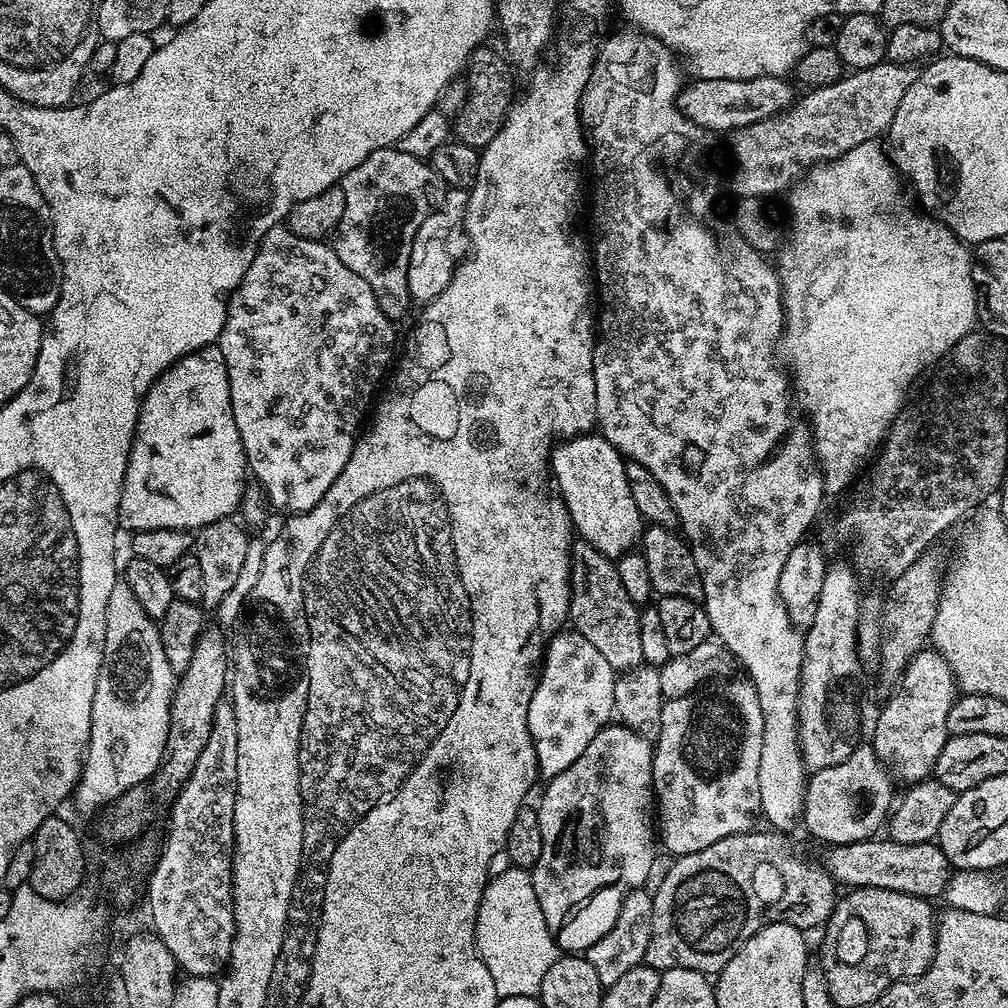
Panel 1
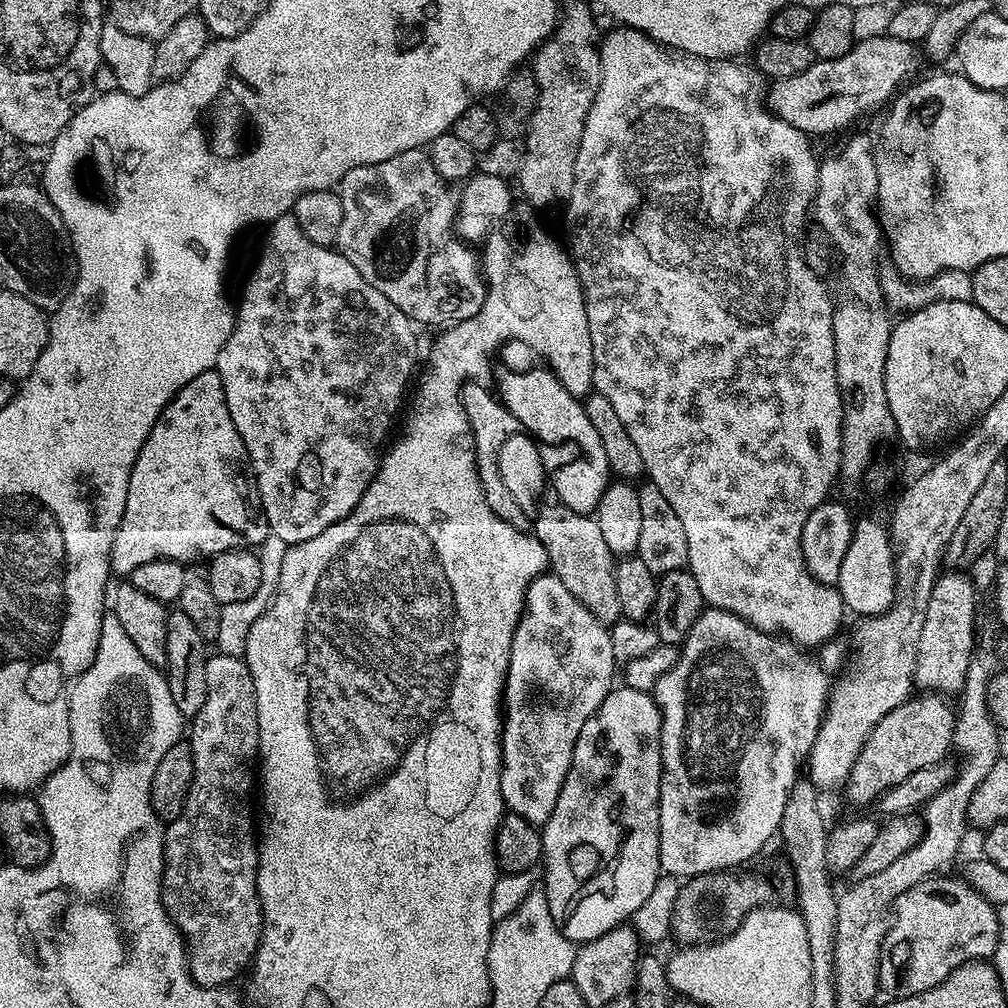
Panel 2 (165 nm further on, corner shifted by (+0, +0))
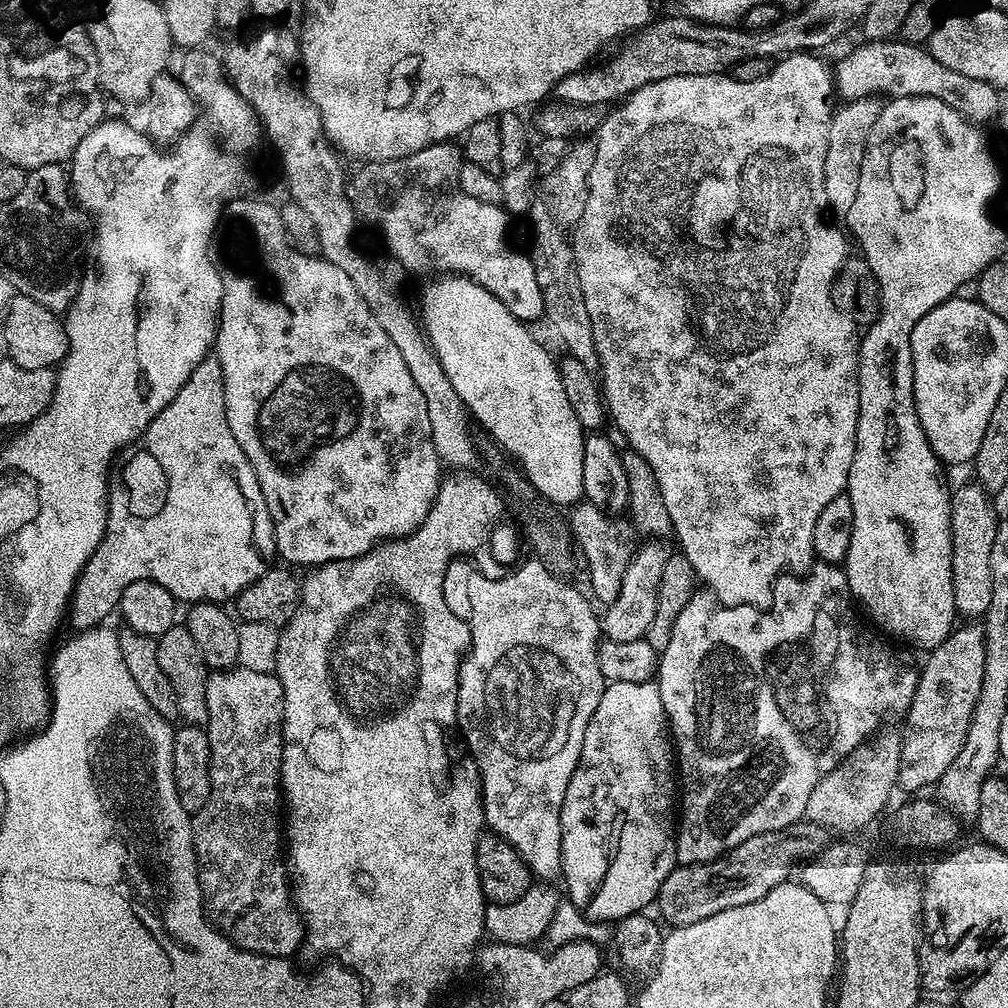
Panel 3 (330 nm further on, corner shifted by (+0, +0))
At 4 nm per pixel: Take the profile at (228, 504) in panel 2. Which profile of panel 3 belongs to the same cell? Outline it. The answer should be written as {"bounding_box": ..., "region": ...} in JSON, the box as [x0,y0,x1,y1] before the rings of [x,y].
{"bounding_box":[70,354,277,630],"region":[[[210,354],[205,360],[198,362],[198,366],[194,366],[194,374],[190,374],[190,378],[186,378],[186,386],[182,386],[182,390],[178,390],[178,394],[174,394],[174,402],[170,402],[170,406],[166,406],[166,410],[162,410],[162,414],[158,414],[158,418],[154,418],[154,422],[150,422],[150,426],[146,426],[144,433],[133,444],[129,444],[115,457],[114,467],[108,481],[106,530],[102,542],[96,547],[94,554],[86,562],[79,579],[76,580],[76,588],[72,592],[70,601],[70,620],[72,616],[73,629],[76,630],[97,627],[101,622],[107,621],[104,619],[111,612],[113,615],[119,609],[122,590],[126,590],[126,586],[130,586],[130,582],[138,582],[139,580],[149,580],[150,582],[158,582],[158,586],[166,586],[166,590],[170,590],[170,594],[177,602],[184,603],[185,600],[185,605],[188,606],[194,604],[223,605],[225,602],[235,601],[240,592],[246,590],[246,586],[250,586],[255,580],[262,578],[262,574],[266,574],[269,568],[273,567],[277,556],[276,535],[272,529],[270,510],[266,506],[266,498],[262,498],[258,478],[254,474],[246,454],[242,454],[242,446],[238,446],[234,434],[230,434],[230,422],[226,422],[222,366],[216,361],[215,355]]]}

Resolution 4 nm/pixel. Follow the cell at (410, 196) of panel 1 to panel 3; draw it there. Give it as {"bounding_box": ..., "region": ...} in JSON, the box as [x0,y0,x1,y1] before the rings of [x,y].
{"bounding_box":[364,142,544,322],"region":[[[445,142],[418,150],[418,154],[410,154],[406,158],[374,160],[365,167],[368,168],[364,172],[368,179],[368,200],[380,223],[385,246],[408,272],[467,276],[490,290],[490,294],[494,294],[494,298],[498,298],[514,318],[525,322],[541,319],[544,316],[542,290],[536,281],[531,255],[512,241],[510,216],[500,204],[487,204],[478,198],[470,198],[470,194],[460,196],[460,192],[456,192],[456,186],[460,185],[461,165],[461,149],[455,143]]]}

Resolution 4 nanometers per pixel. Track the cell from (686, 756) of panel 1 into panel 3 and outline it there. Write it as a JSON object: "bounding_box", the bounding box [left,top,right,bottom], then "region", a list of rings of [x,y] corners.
{"bounding_box":[658,562,920,864],"region":[[[816,562],[803,574],[781,574],[772,588],[772,605],[766,609],[752,608],[748,604],[721,604],[713,592],[698,590],[692,595],[690,602],[686,602],[682,614],[678,614],[678,622],[674,622],[674,631],[670,633],[670,642],[666,645],[666,650],[658,656],[658,683],[662,706],[668,715],[670,736],[674,741],[678,780],[682,785],[676,830],[676,859],[680,864],[701,864],[713,860],[723,852],[746,842],[746,838],[777,832],[801,823],[805,819],[806,802],[814,786],[818,786],[818,782],[822,782],[826,774],[839,768],[877,731],[875,728],[883,722],[884,715],[903,717],[912,705],[914,690],[920,677],[919,671],[915,667],[912,669],[908,665],[910,663],[905,662],[899,655],[893,658],[892,666],[888,666],[888,656],[892,650],[870,646],[870,642],[862,644],[862,638],[848,638],[850,634],[846,634],[846,620],[840,620],[840,596],[853,596],[843,567],[840,564]]]}

